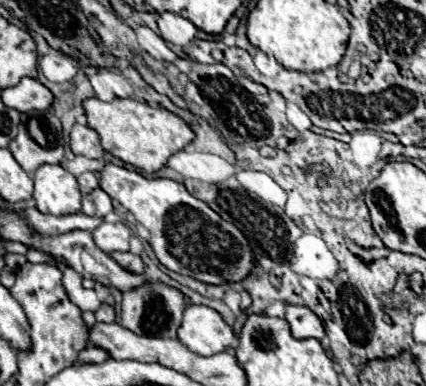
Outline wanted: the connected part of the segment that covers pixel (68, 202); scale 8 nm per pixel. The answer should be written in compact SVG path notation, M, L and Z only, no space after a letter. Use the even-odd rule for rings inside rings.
M44 164L34 174L36 208L44 214L66 216L80 212L80 188L76 178L62 166Z

